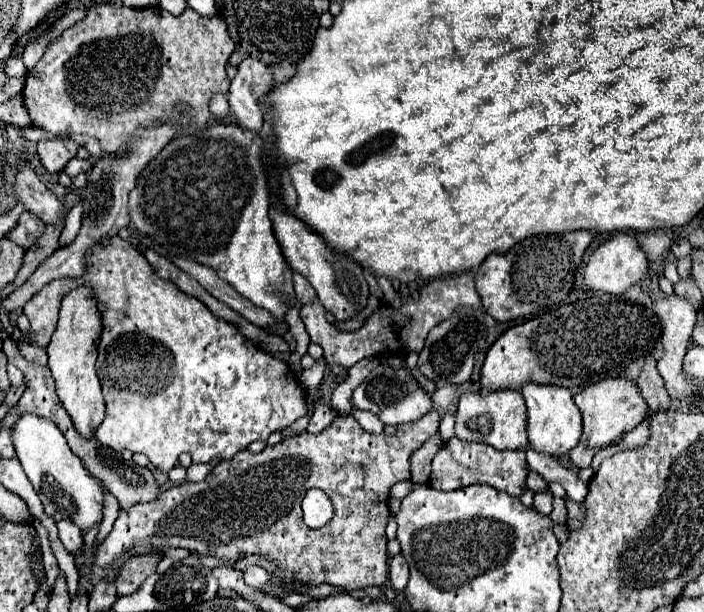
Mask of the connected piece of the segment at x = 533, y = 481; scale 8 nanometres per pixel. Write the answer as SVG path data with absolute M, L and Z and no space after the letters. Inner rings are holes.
M529 469L529 471L527 471L527 487L537 493L537 491L547 489L547 483L543 481L543 477L541 477L539 473L535 473L533 469Z

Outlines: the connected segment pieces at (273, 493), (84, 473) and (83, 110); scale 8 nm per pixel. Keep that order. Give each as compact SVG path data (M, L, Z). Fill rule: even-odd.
M429 411L419 421L405 423L397 427L397 435L373 435L367 433L353 415L337 415L333 423L317 435L301 433L285 443L277 443L275 447L265 447L261 453L237 453L231 461L221 461L213 467L205 481L189 483L183 481L167 491L159 501L133 505L129 511L119 511L119 517L113 525L109 537L97 545L93 567L87 575L91 583L99 581L115 581L125 561L131 557L139 557L143 553L163 555L165 547L183 547L191 553L213 555L219 559L241 559L253 553L259 553L279 565L279 571L273 573L273 581L281 583L305 583L305 585L321 585L329 583L345 591L365 589L371 585L385 585L387 579L387 537L385 525L389 519L387 499L389 489L399 481L409 481L409 459L415 449L419 449L429 437L433 437L439 429L439 413ZM311 487L323 489L335 509L333 519L321 529L309 529L303 523L301 501L305 491Z
M21 415L19 421L13 425L13 445L49 517L53 513L61 513L63 519L71 519L81 531L89 531L103 519L105 487L69 449L67 439L57 429L57 425L35 415Z
M101 3L87 9L87 17L65 29L27 73L23 101L33 125L57 137L83 133L99 139L105 153L121 151L137 129L151 127L159 121L175 125L177 135L199 133L209 123L209 101L213 95L229 91L225 75L227 59L235 45L221 17L199 17L193 9L185 9L179 17L161 7L131 9L121 3Z

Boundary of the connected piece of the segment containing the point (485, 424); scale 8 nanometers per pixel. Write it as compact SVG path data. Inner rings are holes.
M499 389L499 391L467 391L457 403L455 437L473 443L487 443L499 451L505 449L527 449L527 409L519 391Z

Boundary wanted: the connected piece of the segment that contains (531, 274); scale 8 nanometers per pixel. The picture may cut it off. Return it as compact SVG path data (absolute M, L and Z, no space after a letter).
M591 231L543 233L519 241L507 253L491 253L475 273L477 293L481 295L485 311L505 323L559 303L571 291L575 271L591 241Z

